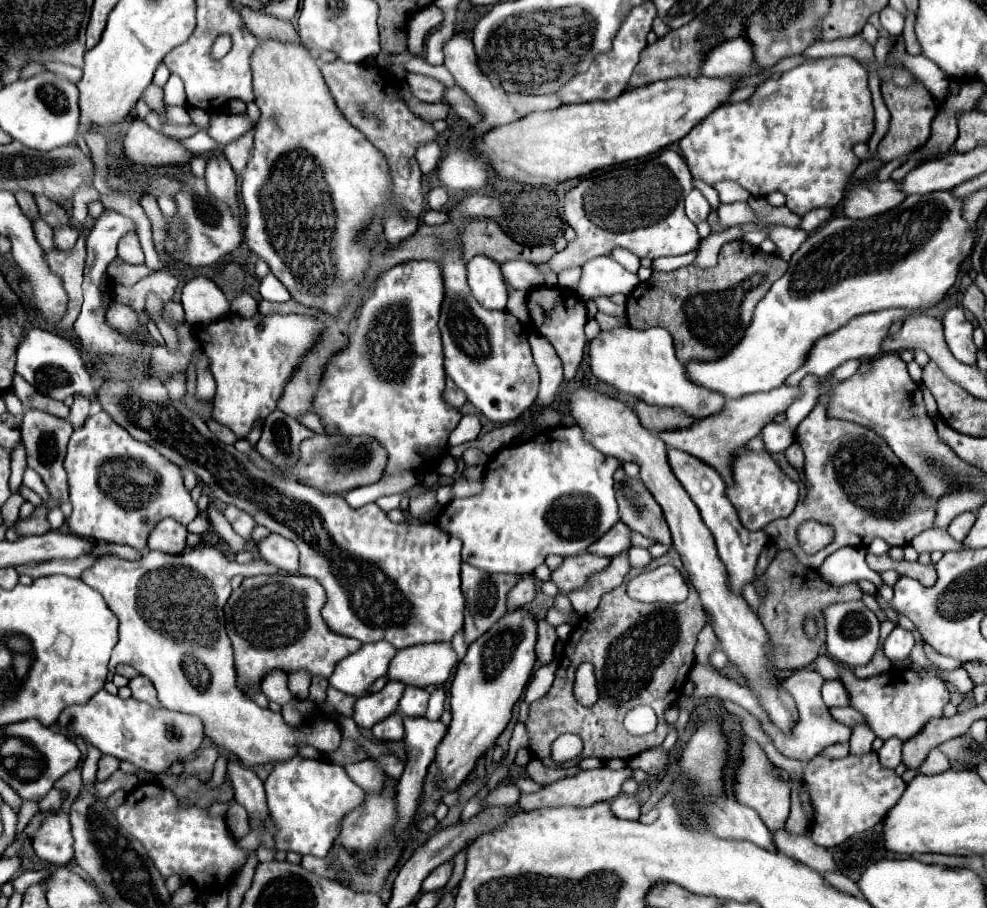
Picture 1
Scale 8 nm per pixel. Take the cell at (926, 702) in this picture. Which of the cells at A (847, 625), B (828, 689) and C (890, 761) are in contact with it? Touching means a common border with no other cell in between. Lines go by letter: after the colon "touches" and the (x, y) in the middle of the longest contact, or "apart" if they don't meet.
A: touches (845, 665)
B: touches (846, 690)
C: touches (894, 736)

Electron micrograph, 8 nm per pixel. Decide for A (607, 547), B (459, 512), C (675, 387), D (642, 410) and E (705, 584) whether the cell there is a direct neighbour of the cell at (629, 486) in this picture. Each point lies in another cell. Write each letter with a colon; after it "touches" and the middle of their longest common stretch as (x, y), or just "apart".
A: touches (626, 525)
B: touches (615, 493)
C: apart
D: apart
E: touches (660, 509)

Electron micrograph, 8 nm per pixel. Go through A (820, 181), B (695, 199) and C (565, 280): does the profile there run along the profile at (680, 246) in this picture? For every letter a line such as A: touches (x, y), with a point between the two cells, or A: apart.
A: touches (687, 165)
B: touches (684, 208)
C: touches (569, 268)

